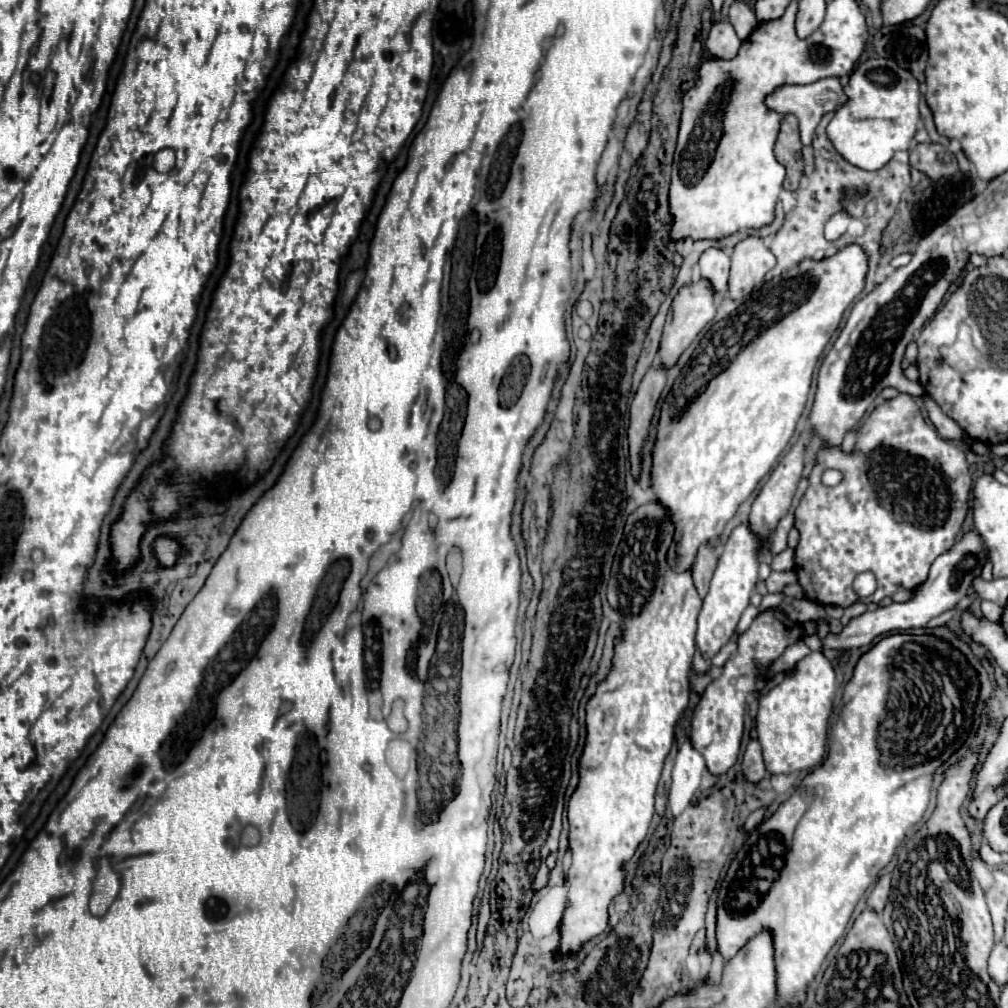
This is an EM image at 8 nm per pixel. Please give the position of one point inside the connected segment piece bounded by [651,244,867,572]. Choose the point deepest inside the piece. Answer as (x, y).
(735, 404)

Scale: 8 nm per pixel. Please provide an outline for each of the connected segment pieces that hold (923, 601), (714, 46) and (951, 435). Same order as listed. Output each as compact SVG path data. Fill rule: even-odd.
M975 532L965 534L949 552L941 554L933 562L929 578L915 590L913 600L909 600L905 604L893 602L891 606L867 610L859 618L853 618L843 628L843 632L839 636L829 634L827 640L823 642L823 648L859 648L859 646L871 644L877 636L883 636L883 634L889 634L889 632L907 632L907 630L925 626L933 616L943 614L945 610L953 608L961 598L967 596L967 592L971 590L971 580L981 574L981 568L983 568L985 560L987 560L987 550L985 550L983 540L979 538L979 534L975 534Z
M717 22L713 24L705 46L715 58L735 58L741 46L741 40L737 38L731 22Z
M929 394L923 396L925 400L925 406L927 406L927 412L929 412L929 420L935 424L937 432L947 438L947 440L957 440L961 442L963 440L963 430L961 426L957 426L957 422L953 422L953 418L949 418L939 406L937 402L933 402L933 398Z

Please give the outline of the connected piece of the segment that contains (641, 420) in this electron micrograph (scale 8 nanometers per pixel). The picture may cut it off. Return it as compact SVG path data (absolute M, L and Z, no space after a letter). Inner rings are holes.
M663 364L651 366L647 374L643 376L639 390L631 402L631 422L629 422L629 452L631 452L631 468L633 476L639 474L639 452L647 438L647 430L657 406L657 400L661 396L661 390L665 386L667 370Z

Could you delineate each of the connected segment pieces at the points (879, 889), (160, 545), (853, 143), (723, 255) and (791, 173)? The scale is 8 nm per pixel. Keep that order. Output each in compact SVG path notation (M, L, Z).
M883 874L879 878L879 882L875 884L875 888L871 890L869 898L867 898L867 904L875 910L875 912L881 912L885 902L887 902L887 896L889 896L889 888L891 888L891 876L889 874Z
M169 538L157 540L155 542L155 550L157 550L157 558L159 558L159 562L163 566L171 566L177 560L177 556L179 556L179 546L173 540L169 540Z
M869 58L857 66L845 88L849 102L835 110L827 126L827 136L835 150L853 166L879 170L895 152L909 150L919 126L919 82L887 58Z
M709 248L703 252L699 266L701 266L701 276L711 280L713 288L717 294L727 290L727 280L729 280L729 262L731 262L731 250L721 250L721 248Z
M785 116L781 122L779 138L775 144L775 158L787 170L785 190L797 190L799 178L803 174L803 158L801 158L801 140L799 140L799 122L795 116Z

